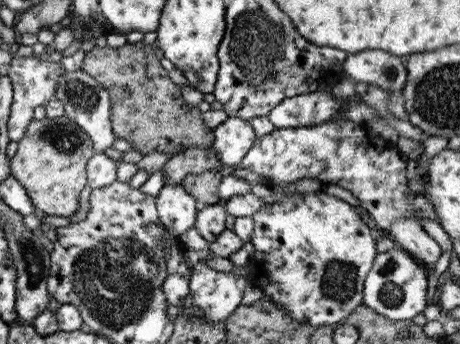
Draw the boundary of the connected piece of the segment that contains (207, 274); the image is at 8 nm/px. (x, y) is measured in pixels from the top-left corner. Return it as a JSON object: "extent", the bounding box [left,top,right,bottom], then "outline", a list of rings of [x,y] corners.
{"extent":[189,260,243,327],"outline":[[[200,260],[189,279],[189,289],[193,296],[193,306],[201,308],[204,316],[201,317],[195,314],[194,316],[204,319],[206,324],[222,322],[226,327],[228,324],[227,318],[241,305],[243,299],[242,284],[242,281],[233,273],[216,272],[208,266],[206,260]]]}

